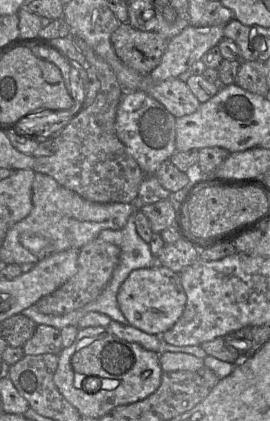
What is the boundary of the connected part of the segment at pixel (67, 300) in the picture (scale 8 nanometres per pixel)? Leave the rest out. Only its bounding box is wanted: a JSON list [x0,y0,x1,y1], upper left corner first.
[35,237,119,315]

